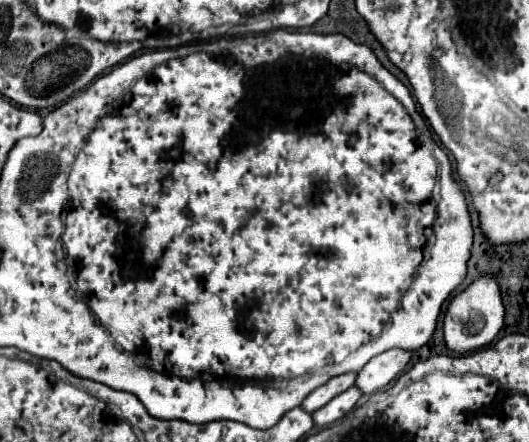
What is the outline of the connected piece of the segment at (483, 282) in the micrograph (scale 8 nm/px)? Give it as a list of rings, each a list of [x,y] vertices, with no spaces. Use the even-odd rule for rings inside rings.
[[[480,276],[464,292],[452,298],[444,318],[444,342],[448,350],[456,354],[470,354],[474,350],[482,350],[488,344],[492,344],[502,324],[504,324],[504,306],[500,298],[498,280],[494,276]]]

